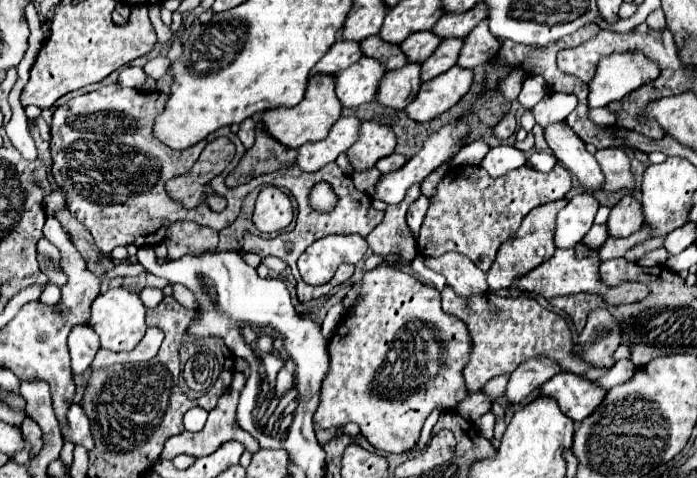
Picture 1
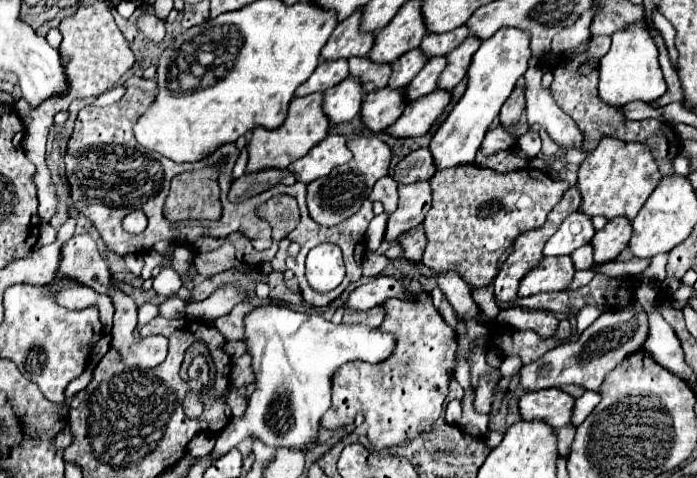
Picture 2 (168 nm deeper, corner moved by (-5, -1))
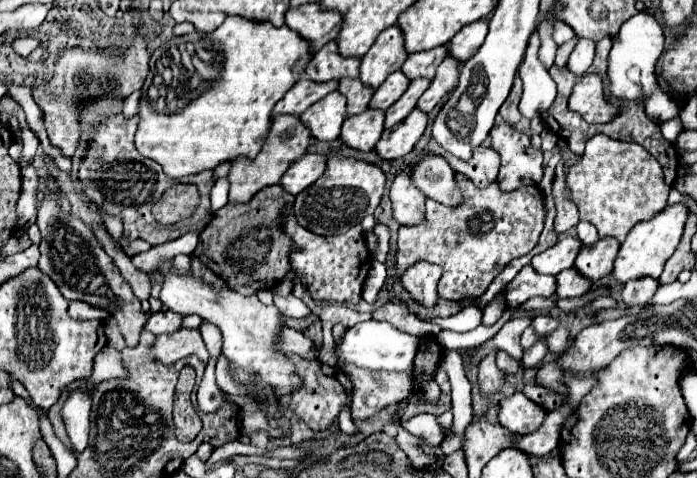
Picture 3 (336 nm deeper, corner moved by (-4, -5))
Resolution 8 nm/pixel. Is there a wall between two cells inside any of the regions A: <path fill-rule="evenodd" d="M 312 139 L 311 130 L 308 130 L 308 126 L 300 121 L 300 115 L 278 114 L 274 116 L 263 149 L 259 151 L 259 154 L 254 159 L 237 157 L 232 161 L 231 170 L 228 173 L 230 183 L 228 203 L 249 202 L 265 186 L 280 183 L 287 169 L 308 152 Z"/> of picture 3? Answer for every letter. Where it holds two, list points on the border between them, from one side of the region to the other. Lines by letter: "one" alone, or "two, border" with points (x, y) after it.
A: one

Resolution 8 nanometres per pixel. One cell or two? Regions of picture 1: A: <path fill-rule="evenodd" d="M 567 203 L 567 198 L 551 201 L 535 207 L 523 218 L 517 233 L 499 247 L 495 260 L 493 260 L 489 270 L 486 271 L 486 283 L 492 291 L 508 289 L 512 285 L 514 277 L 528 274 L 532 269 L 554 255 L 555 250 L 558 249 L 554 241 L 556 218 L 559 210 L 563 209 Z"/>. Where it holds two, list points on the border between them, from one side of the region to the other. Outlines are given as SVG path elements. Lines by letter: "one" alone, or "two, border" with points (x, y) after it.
A: one

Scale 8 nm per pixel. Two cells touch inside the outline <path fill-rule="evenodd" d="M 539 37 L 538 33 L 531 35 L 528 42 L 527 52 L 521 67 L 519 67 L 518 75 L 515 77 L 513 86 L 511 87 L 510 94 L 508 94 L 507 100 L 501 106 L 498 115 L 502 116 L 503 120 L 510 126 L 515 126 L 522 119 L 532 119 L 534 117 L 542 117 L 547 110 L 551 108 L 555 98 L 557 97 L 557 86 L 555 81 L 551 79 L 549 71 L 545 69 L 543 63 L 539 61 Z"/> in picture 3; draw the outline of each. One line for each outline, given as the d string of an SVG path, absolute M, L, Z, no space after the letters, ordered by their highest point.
M536 32L531 35L525 58L517 75L522 80L523 87L518 109L522 117L527 119L542 117L557 97L555 81L551 79L549 71L539 61L539 45L540 41Z
M517 76L515 77L507 100L505 100L498 113L498 115L502 116L503 120L510 126L515 126L522 119L521 112L519 112L518 109L522 90L522 80Z

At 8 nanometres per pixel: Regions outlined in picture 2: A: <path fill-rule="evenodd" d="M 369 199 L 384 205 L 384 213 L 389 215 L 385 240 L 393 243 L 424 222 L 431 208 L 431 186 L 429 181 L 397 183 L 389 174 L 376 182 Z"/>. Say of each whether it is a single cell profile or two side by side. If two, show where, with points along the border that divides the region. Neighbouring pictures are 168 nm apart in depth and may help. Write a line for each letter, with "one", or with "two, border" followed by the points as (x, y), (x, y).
A: two, border (397, 183), (397, 203), (391, 215)

